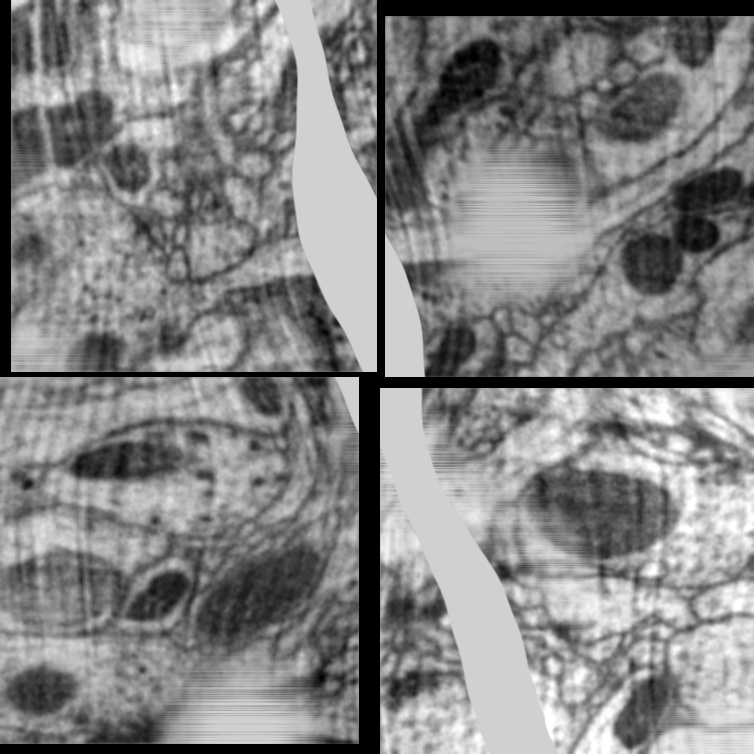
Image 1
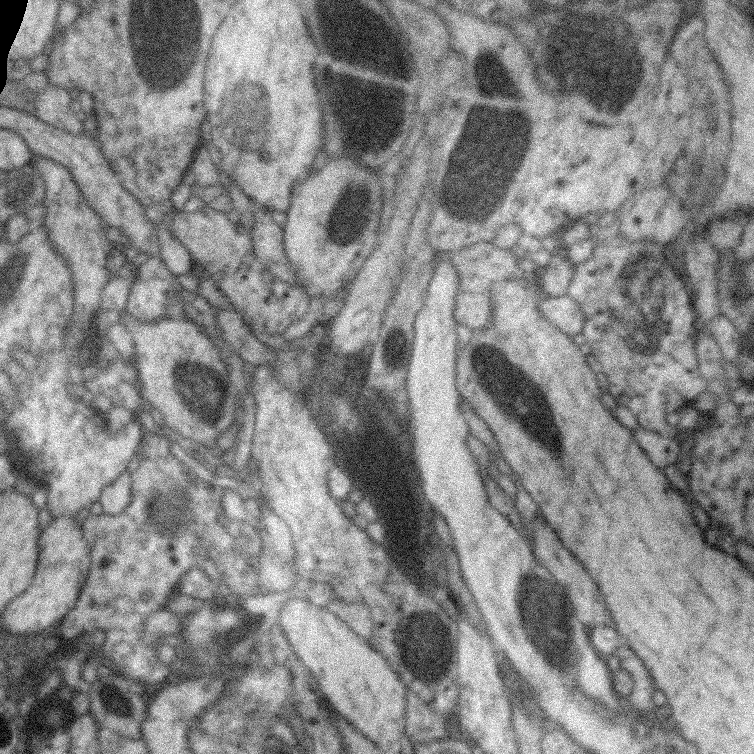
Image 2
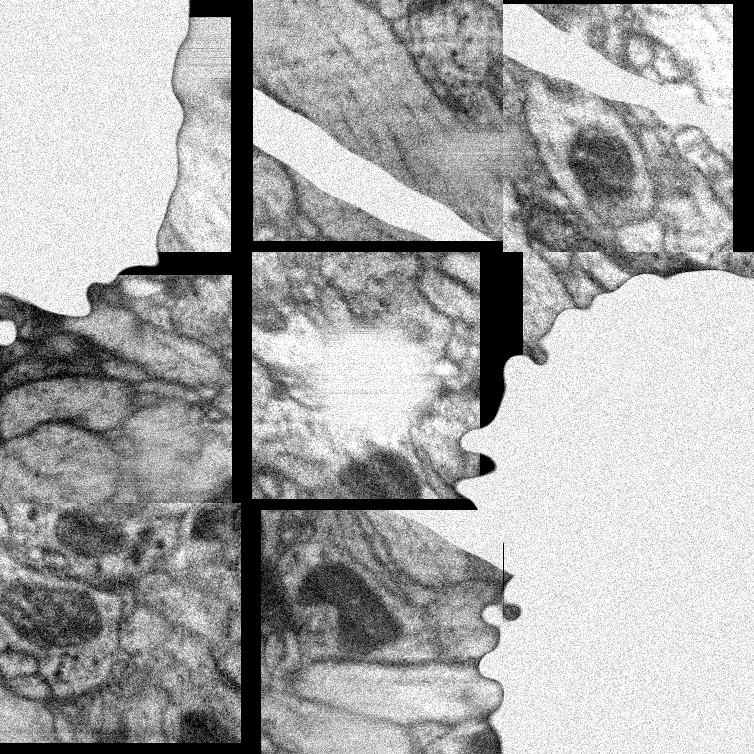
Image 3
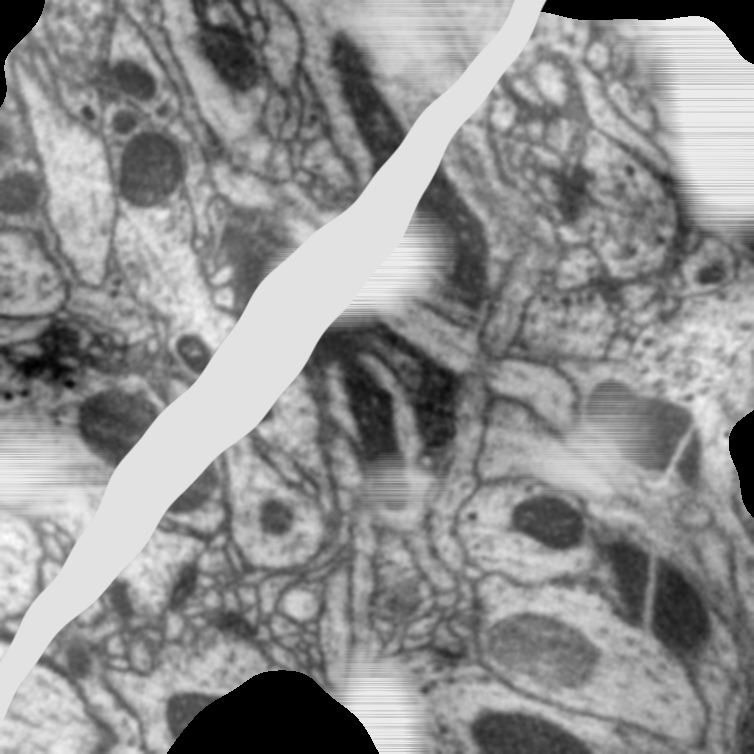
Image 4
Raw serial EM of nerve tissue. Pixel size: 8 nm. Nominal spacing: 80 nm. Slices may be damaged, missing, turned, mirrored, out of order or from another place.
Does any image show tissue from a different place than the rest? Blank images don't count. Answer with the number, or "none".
none

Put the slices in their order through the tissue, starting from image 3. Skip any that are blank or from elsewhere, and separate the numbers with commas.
3, 2, 4, 1

